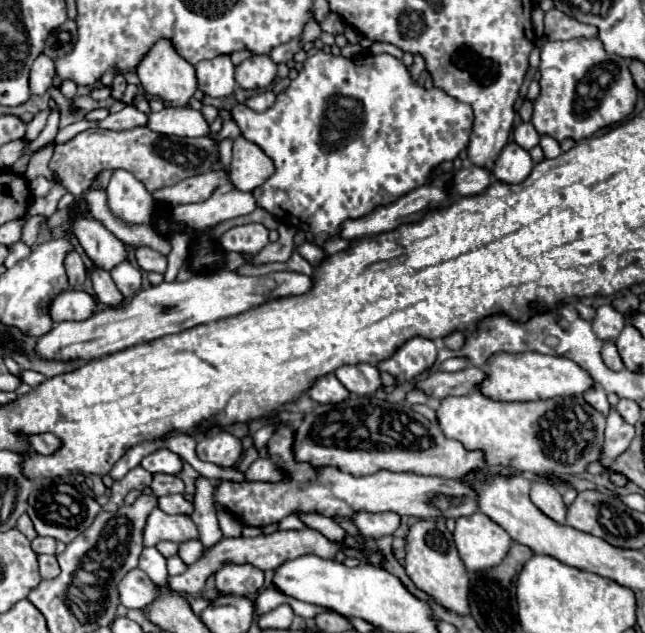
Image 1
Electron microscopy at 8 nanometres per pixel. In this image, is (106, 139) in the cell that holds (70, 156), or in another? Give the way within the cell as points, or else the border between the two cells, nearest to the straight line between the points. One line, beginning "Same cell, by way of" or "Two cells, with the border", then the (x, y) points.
Same cell, by way of (76, 155)

